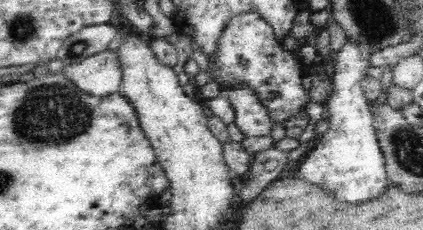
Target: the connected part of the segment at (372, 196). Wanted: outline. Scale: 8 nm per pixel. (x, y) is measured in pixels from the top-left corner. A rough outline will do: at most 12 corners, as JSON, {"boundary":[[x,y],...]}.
{"boundary":[[367,47],[336,54],[330,127],[295,175],[352,206],[392,184],[362,78]]}

